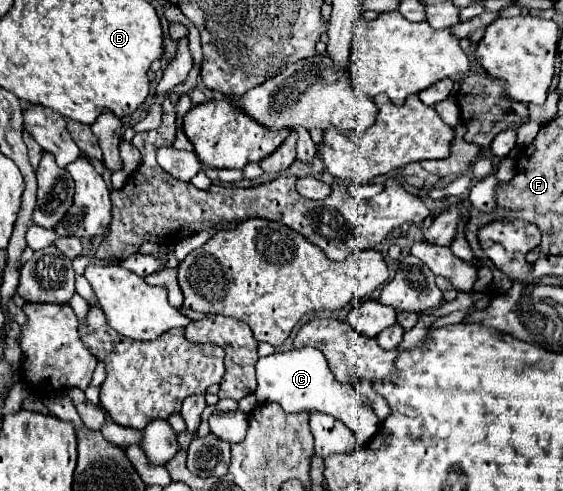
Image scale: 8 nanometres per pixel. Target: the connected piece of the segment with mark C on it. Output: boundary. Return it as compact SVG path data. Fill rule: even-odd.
M306 347L300 351L296 349L278 351L268 357L262 357L256 363L256 377L258 377L258 387L254 395L258 403L266 403L266 401L280 403L286 413L302 413L302 411L328 413L340 419L342 423L346 423L354 431L358 445L366 445L380 427L380 419L366 403L366 399L352 385L338 383L332 371L328 369L326 357L314 347Z

